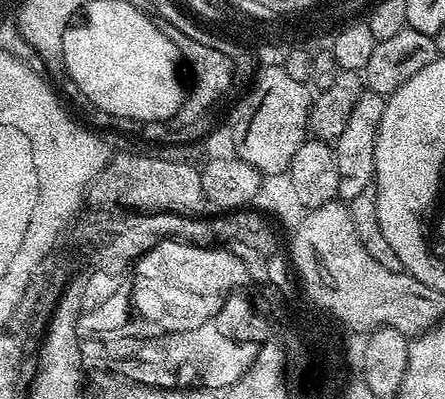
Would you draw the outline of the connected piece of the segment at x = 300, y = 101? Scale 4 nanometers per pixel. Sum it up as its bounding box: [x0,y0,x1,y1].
[239,67,311,177]

